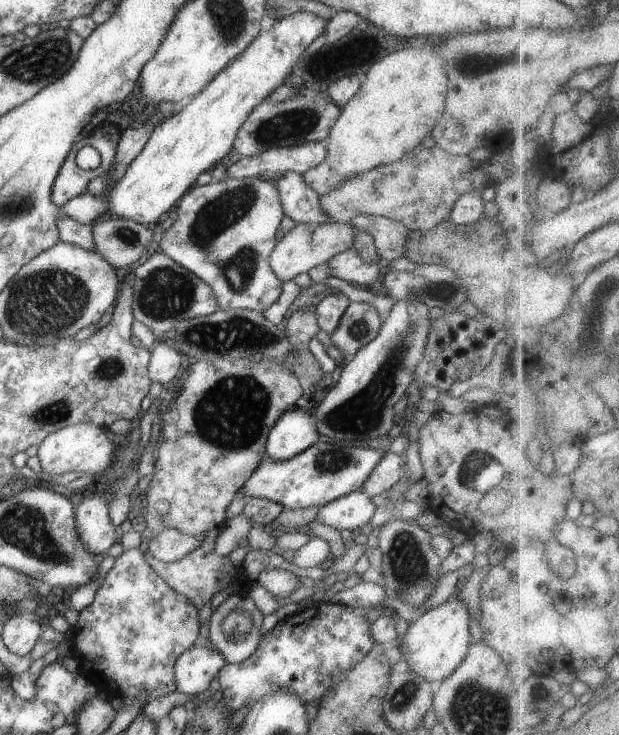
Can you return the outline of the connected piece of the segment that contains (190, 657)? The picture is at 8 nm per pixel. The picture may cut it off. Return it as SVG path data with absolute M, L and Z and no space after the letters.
M190 648L180 654L174 664L176 690L198 696L208 690L210 683L226 665L221 653L210 648Z

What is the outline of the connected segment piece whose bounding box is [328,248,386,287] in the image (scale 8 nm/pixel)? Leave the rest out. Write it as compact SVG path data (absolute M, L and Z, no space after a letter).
M352 248L333 256L328 261L328 266L336 278L346 280L349 284L370 287L378 273L386 268L380 259L379 261L371 265L366 264Z

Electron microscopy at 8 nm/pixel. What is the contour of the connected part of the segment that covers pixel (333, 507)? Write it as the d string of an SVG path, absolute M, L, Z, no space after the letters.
M355 490L320 507L316 520L340 532L344 529L353 531L370 522L375 509L372 499L364 491Z

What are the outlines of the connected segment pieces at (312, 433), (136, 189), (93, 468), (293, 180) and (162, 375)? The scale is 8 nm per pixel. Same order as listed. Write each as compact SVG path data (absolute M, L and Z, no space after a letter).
M300 403L284 412L266 438L265 459L284 462L318 442L317 420L310 404Z
M312 11L294 12L271 25L266 24L265 29L257 35L244 53L228 64L222 72L218 72L200 94L196 94L183 109L179 108L174 116L166 118L152 130L148 143L134 161L130 162L124 176L110 190L106 217L124 218L147 226L160 222L172 209L175 209L184 194L195 186L198 176L211 172L214 166L230 153L238 130L246 123L252 110L263 104L276 86L284 83L290 70L300 62L302 52L325 32L327 24L328 21L323 16Z
M92 422L69 425L50 434L38 448L38 460L46 474L78 473L90 474L98 478L113 464L115 452L120 448L119 442L106 428L100 428Z
M284 172L277 178L282 210L297 223L327 223L332 221L320 206L319 194L304 182L297 172Z
M161 339L151 348L152 358L148 366L150 380L166 385L178 374L182 364L182 352L176 352Z

